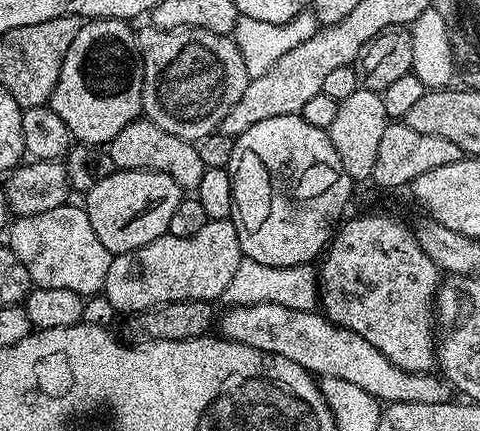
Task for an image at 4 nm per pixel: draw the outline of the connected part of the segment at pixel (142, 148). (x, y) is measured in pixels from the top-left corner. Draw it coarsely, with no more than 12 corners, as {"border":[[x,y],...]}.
{"border":[[145,119],[110,141],[118,169],[147,169],[197,190],[197,144]]}

